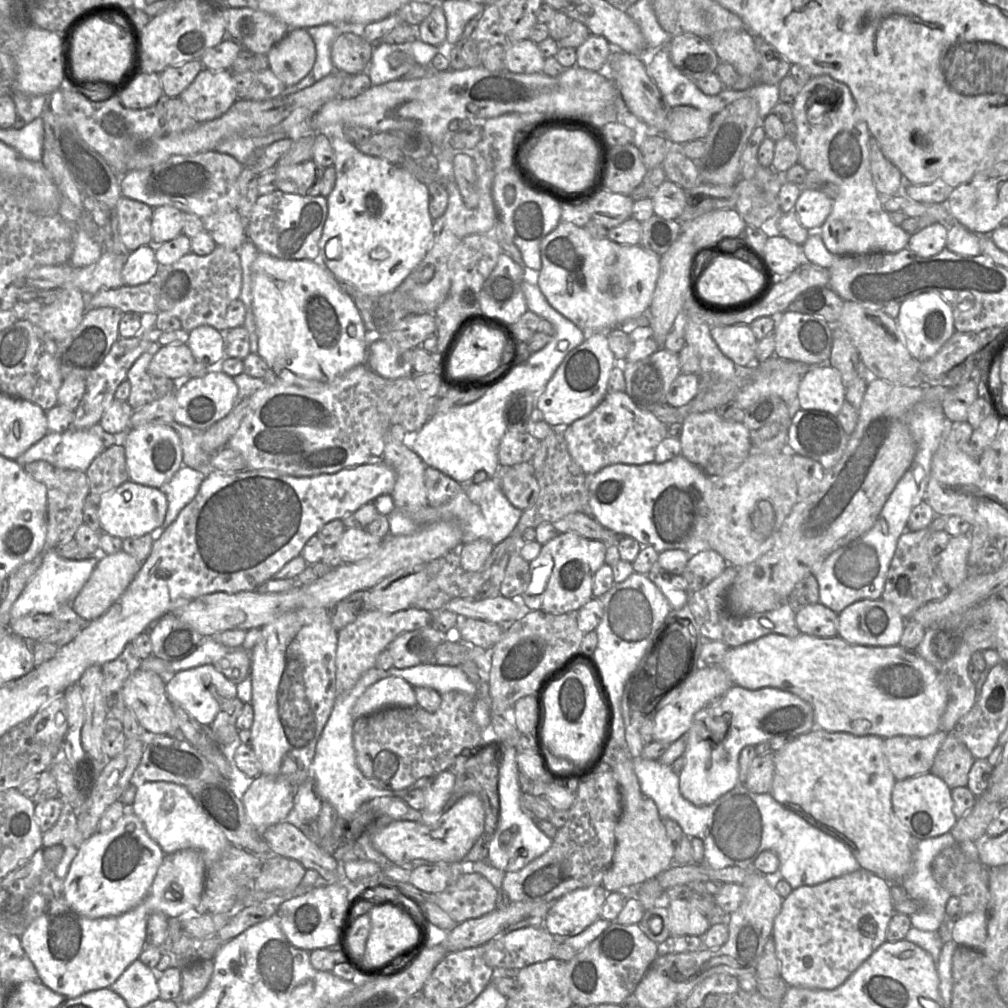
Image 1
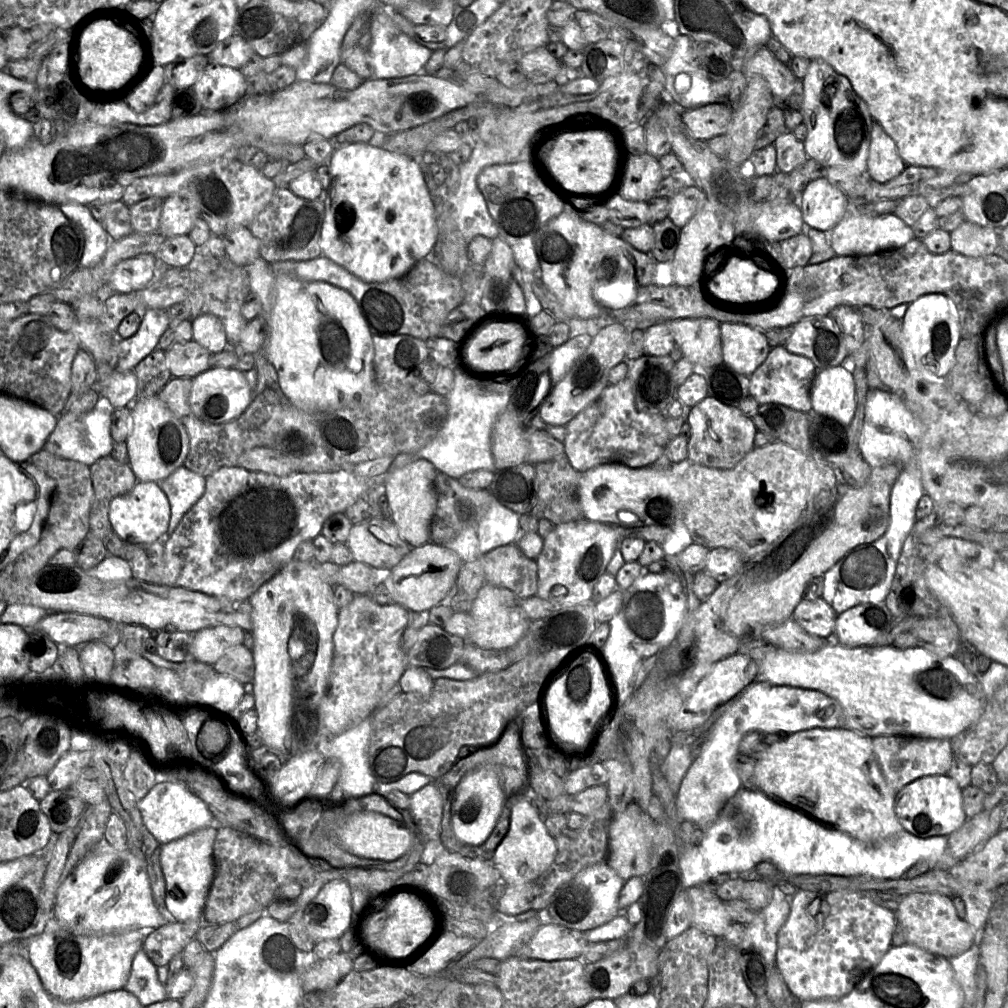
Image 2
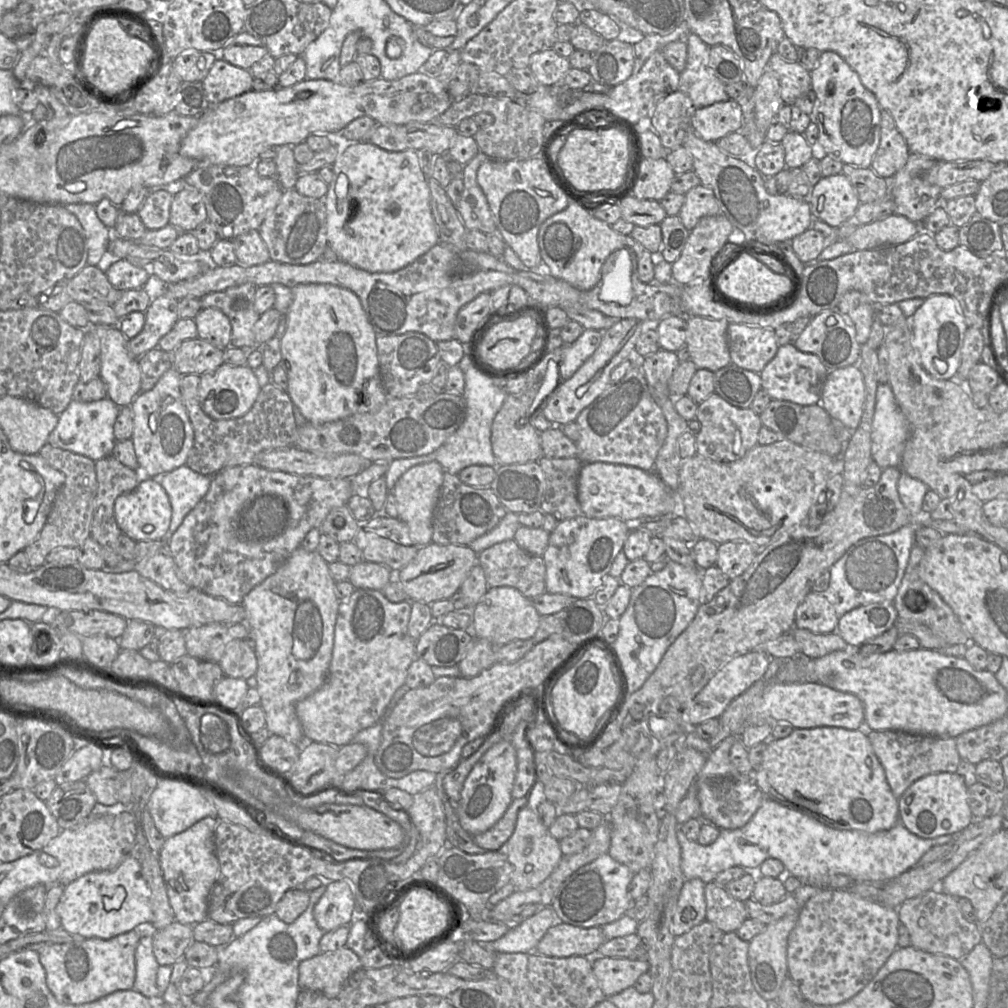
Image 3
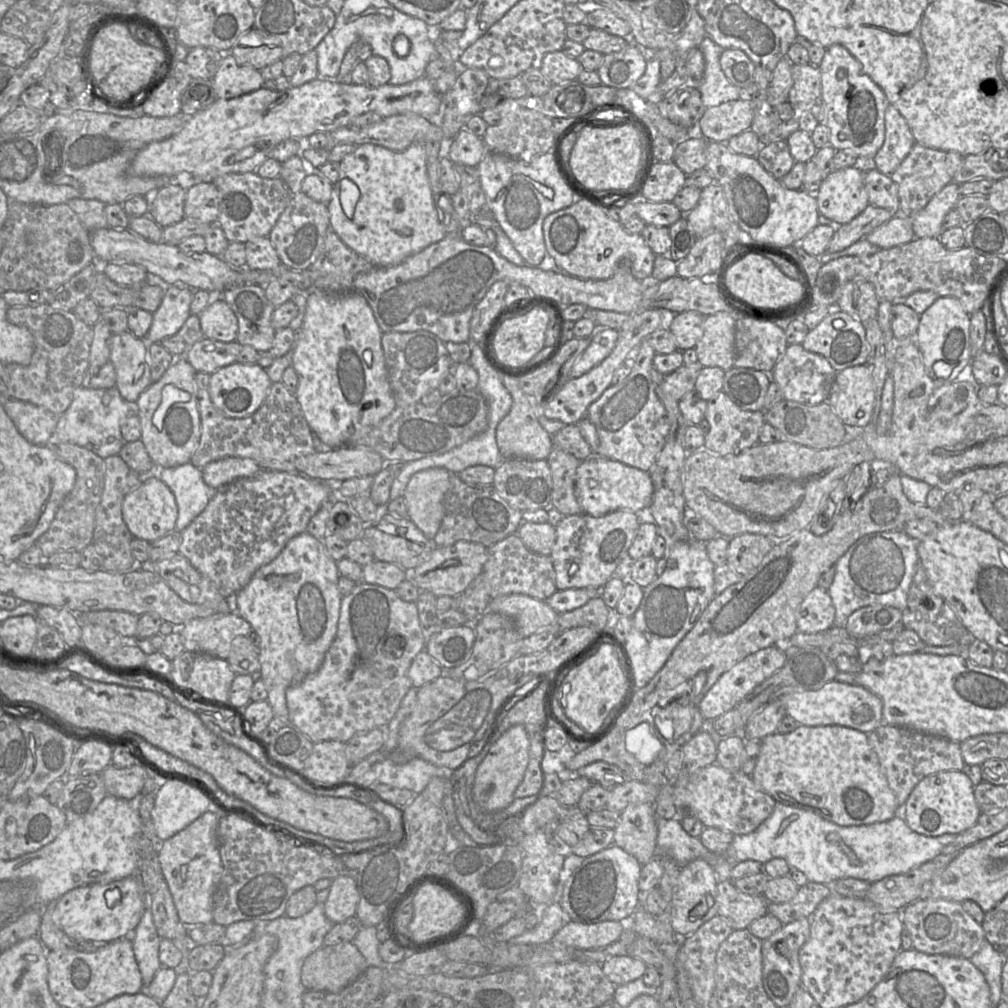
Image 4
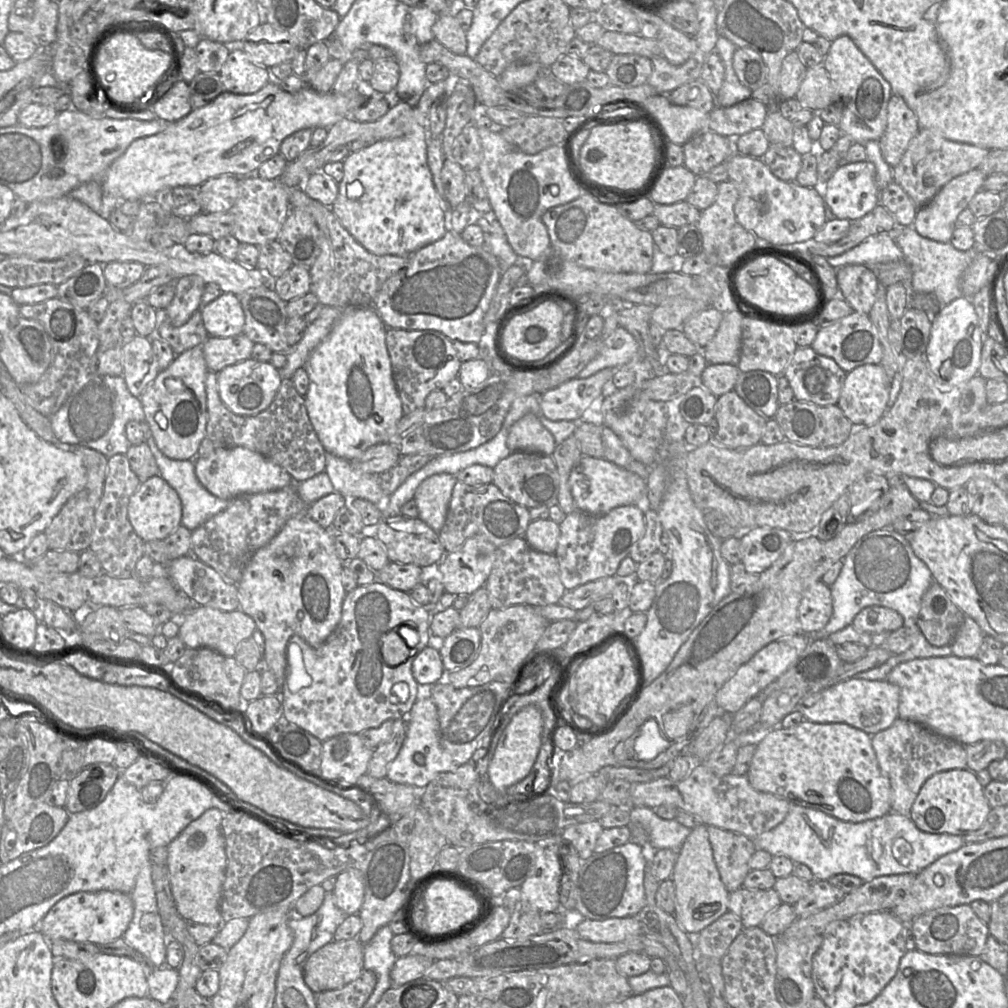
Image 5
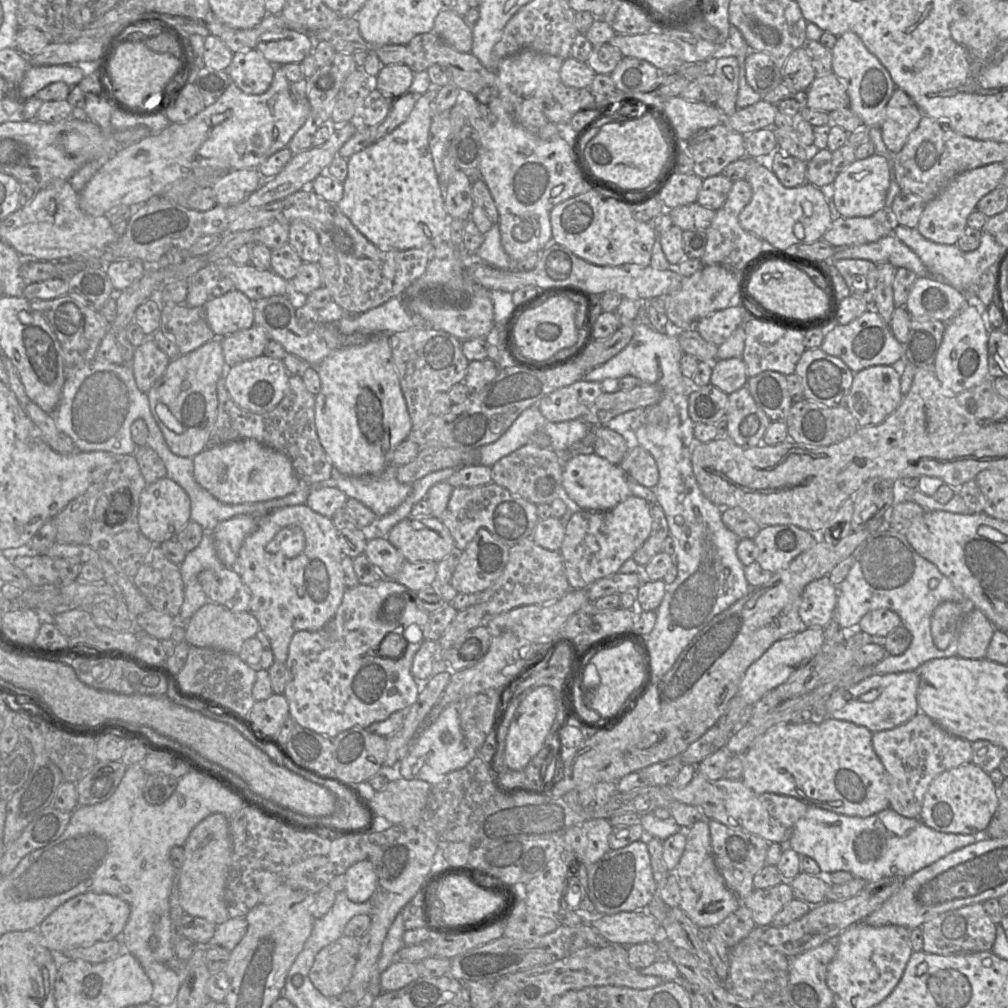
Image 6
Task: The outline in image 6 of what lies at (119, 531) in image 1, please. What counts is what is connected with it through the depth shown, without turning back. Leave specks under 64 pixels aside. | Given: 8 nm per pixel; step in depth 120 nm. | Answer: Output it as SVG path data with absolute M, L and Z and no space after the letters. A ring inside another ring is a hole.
M163 477L146 486L140 495L138 523L141 532L155 545L174 539L190 521L191 501L184 489L173 480Z

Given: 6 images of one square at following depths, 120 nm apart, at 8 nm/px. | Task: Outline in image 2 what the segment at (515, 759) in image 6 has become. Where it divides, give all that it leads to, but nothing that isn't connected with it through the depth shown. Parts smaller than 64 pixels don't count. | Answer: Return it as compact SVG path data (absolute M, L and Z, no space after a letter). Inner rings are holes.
M480 767L464 776L454 789L452 802L452 827L455 836L470 845L482 845L502 812L505 793L495 767Z

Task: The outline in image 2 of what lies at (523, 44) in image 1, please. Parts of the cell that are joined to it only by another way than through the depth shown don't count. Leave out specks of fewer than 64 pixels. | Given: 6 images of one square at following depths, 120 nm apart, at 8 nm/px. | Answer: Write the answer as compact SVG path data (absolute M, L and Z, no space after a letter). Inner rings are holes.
M540 47L524 55L519 61L528 81L545 84L554 81L563 65L546 47Z

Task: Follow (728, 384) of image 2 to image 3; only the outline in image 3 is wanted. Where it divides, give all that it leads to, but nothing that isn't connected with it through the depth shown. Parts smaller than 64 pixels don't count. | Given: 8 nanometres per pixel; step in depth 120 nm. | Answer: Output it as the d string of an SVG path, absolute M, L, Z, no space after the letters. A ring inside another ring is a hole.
M732 362L714 372L714 392L739 408L749 408L761 389L759 373L740 368Z

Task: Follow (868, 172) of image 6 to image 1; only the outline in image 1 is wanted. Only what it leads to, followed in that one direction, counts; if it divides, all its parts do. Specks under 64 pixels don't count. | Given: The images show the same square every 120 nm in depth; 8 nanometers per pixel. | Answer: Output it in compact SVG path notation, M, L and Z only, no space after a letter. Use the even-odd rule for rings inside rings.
M803 189L793 212L808 231L820 230L831 213L833 199L819 189Z

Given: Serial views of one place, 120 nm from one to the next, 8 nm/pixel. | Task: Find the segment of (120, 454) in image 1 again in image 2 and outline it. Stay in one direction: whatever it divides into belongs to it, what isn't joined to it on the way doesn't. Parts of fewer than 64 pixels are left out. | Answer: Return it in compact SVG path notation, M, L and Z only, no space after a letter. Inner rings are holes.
M111 455L99 458L89 467L93 486L90 532L102 540L108 530L113 530L108 515L111 500L129 492L138 479L128 462L119 462Z

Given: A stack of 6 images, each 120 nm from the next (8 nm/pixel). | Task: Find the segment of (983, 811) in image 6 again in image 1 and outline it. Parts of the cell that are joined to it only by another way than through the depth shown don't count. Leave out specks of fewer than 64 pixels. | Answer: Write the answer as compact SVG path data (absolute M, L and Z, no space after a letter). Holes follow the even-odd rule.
M930 772L896 780L891 793L892 809L901 825L916 839L935 838L947 833L957 818L952 811L951 789Z

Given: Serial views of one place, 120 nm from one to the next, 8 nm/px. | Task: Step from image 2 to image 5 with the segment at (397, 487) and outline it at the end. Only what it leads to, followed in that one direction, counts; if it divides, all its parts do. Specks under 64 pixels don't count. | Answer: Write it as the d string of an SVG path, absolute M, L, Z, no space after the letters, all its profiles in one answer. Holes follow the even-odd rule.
M447 473L432 475L421 482L413 500L418 518L439 533L445 524L456 477Z

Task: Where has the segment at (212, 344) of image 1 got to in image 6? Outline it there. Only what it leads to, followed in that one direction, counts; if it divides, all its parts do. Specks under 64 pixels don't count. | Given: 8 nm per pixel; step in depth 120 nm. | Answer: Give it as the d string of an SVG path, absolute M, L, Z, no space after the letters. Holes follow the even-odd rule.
M239 290L210 297L204 305L206 319L216 337L224 337L254 325L253 301Z

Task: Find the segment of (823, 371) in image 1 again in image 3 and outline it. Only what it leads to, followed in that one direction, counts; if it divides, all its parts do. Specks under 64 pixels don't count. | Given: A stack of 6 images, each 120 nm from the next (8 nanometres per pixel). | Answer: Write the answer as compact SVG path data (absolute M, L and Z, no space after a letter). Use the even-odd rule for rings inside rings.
M857 365L830 370L821 392L821 405L832 419L838 419L850 430L861 420L865 404L865 383Z

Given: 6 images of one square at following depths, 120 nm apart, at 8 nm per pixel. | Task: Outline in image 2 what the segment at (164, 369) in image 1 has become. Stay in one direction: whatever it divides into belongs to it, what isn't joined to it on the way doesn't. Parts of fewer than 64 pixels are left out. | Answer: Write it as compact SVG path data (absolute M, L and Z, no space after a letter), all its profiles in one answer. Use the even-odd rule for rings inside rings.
M194 340L177 342L165 350L167 367L172 377L194 378L210 369L211 353Z

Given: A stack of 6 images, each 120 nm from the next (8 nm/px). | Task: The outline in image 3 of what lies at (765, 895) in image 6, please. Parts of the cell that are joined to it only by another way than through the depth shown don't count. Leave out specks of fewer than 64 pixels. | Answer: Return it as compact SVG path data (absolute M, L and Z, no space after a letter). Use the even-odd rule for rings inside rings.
M709 882L704 889L706 920L724 933L736 932L748 918L745 903L731 896L725 886Z

